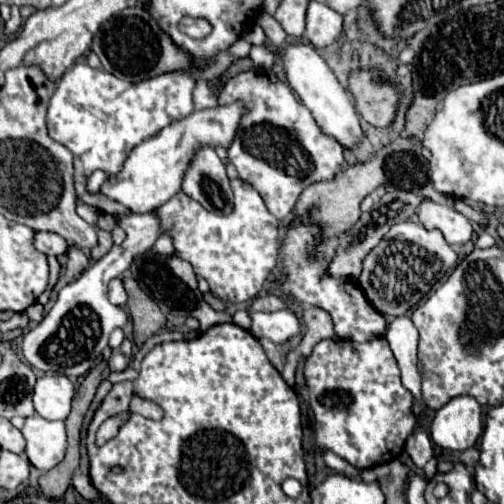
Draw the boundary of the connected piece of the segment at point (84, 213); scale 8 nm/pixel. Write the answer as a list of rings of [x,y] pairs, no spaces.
[[[78,204],[77,212],[79,212],[79,216],[81,216],[85,222],[89,222],[89,224],[95,224],[95,220],[97,220],[97,216],[99,216],[97,208],[93,208],[93,206],[87,204]]]

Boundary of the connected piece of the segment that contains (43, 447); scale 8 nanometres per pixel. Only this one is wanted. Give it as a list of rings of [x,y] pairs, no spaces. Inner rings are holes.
[[[35,414],[25,420],[21,432],[27,442],[25,454],[37,470],[47,472],[63,460],[67,448],[67,434],[63,422],[51,422]]]

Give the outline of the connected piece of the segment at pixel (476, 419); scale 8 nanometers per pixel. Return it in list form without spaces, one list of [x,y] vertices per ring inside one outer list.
[[[457,396],[435,412],[431,438],[447,452],[463,452],[475,444],[483,432],[481,406],[473,396]]]

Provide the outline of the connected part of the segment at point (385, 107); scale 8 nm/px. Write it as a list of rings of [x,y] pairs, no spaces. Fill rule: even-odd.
[[[359,70],[349,76],[349,90],[355,96],[355,108],[359,114],[373,126],[389,126],[395,108],[399,102],[399,94],[393,84],[379,82],[379,72],[375,70]]]

